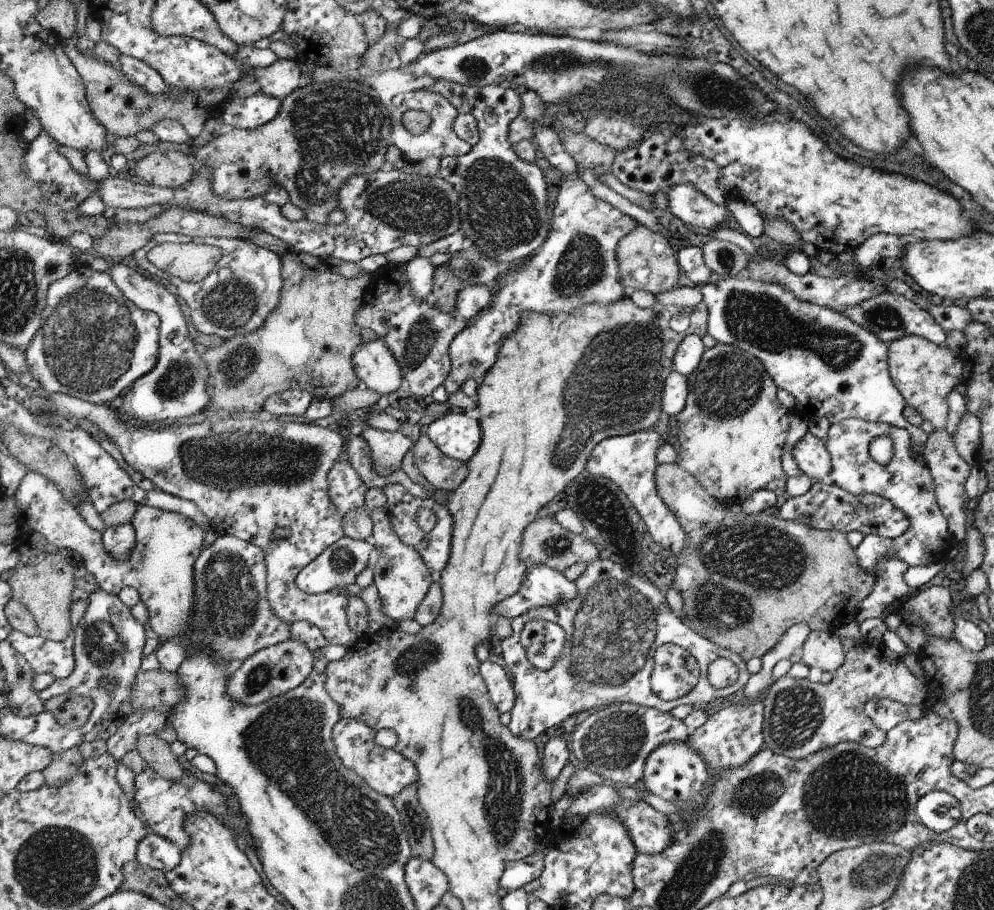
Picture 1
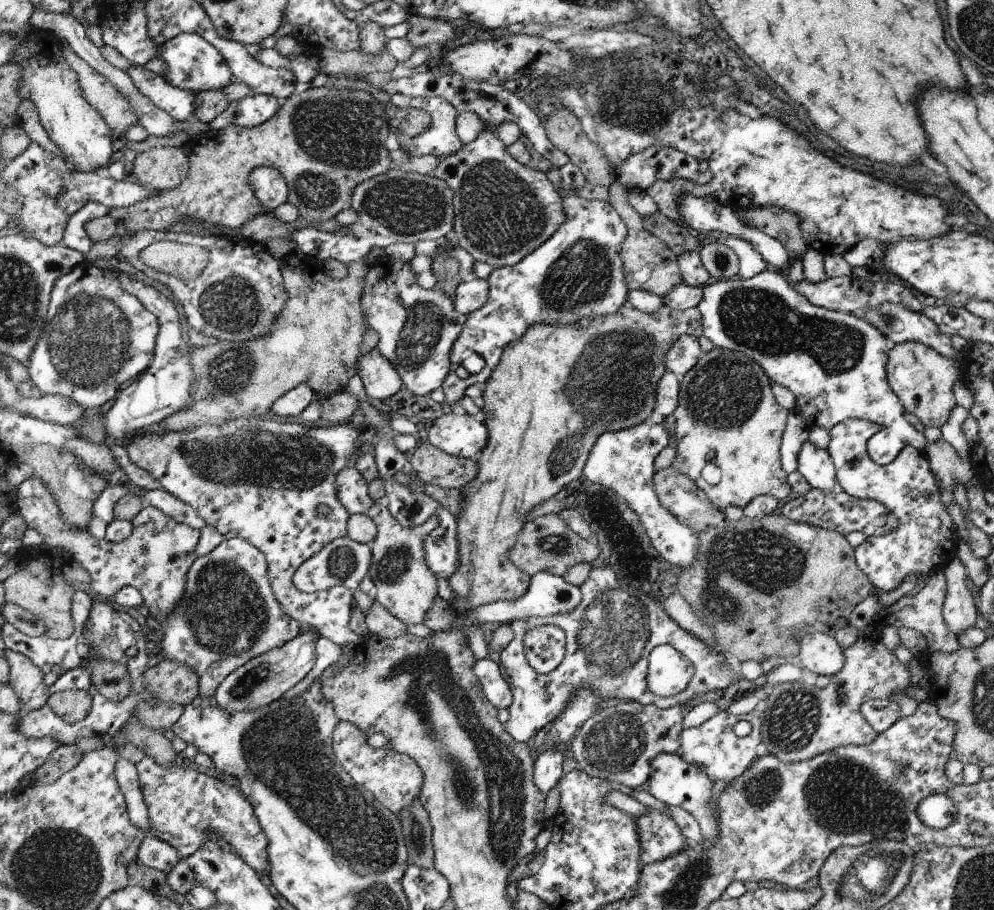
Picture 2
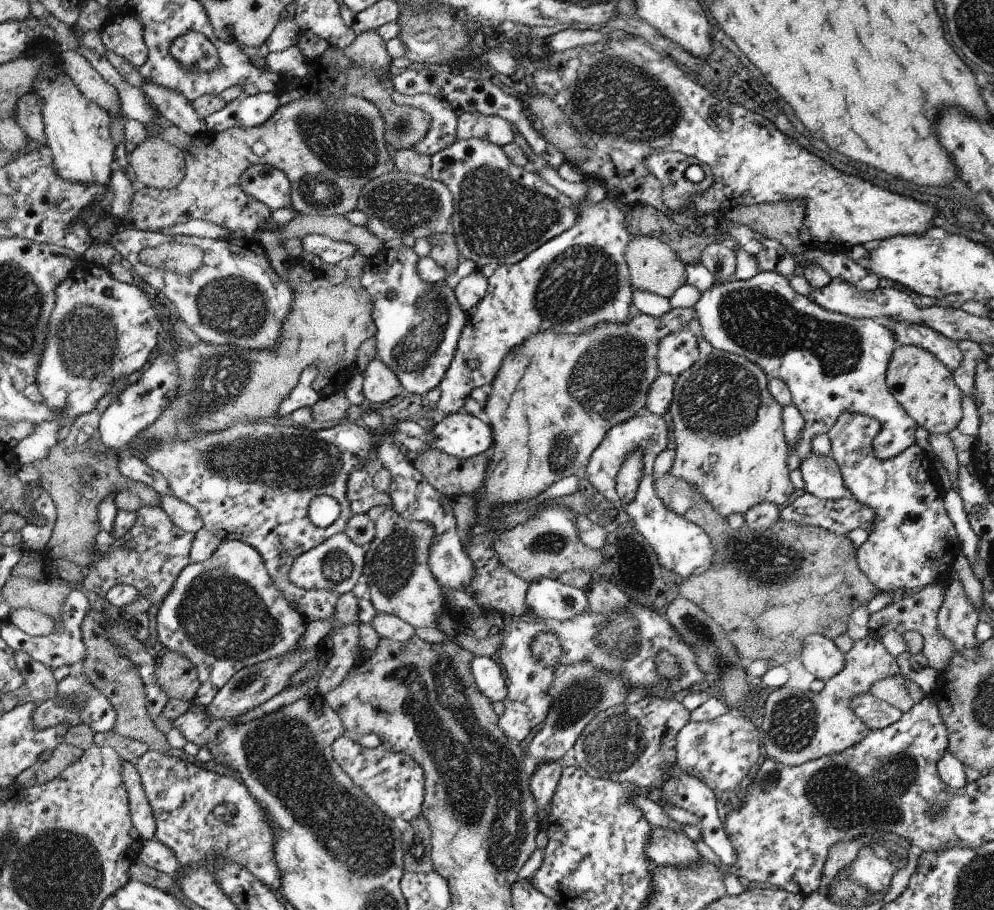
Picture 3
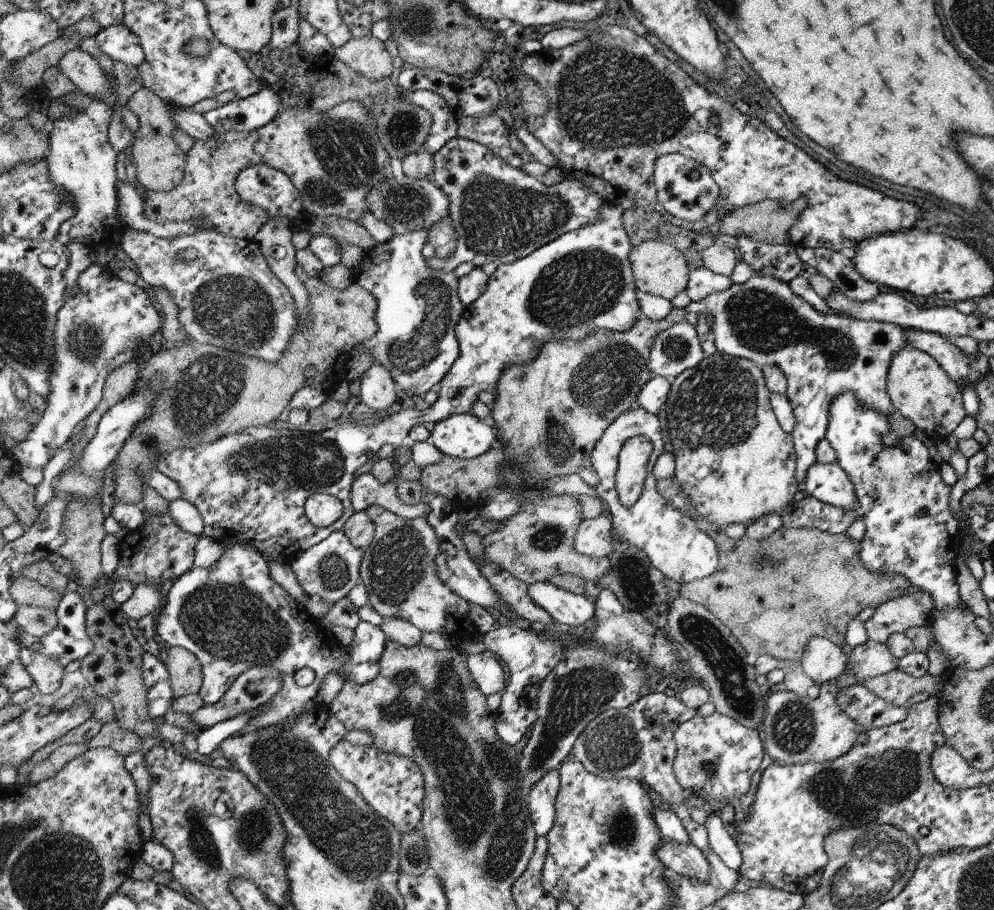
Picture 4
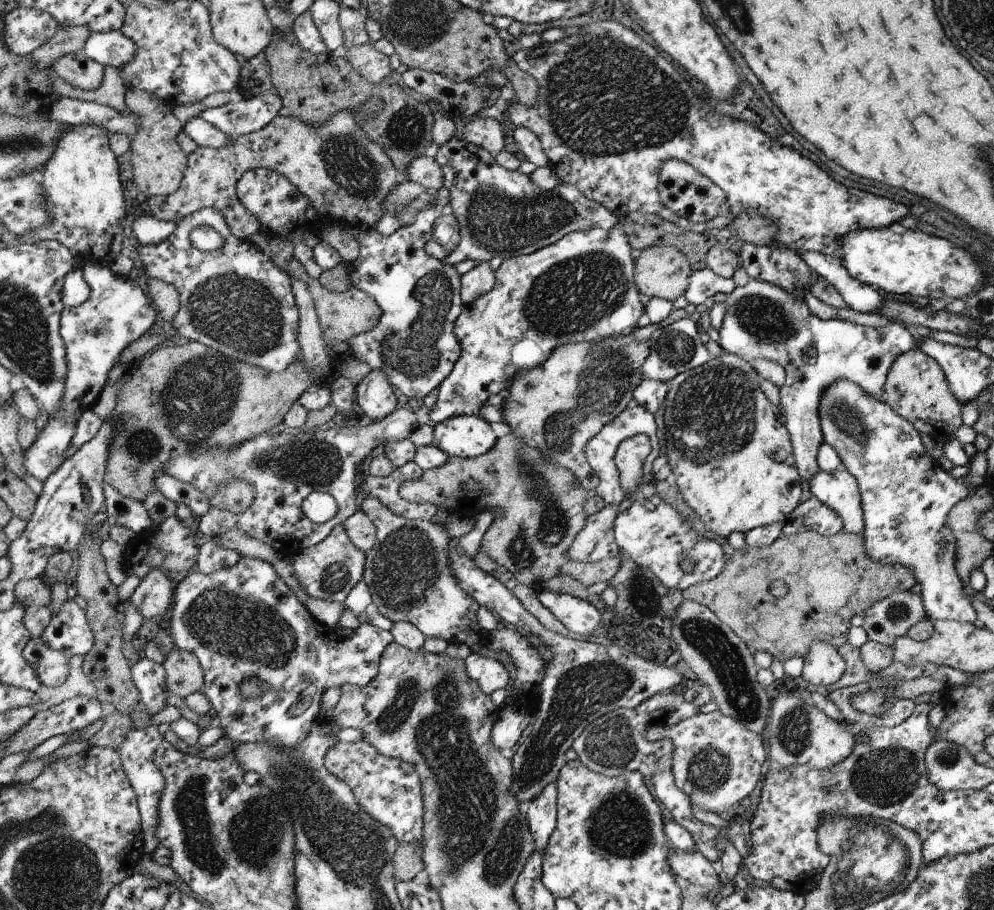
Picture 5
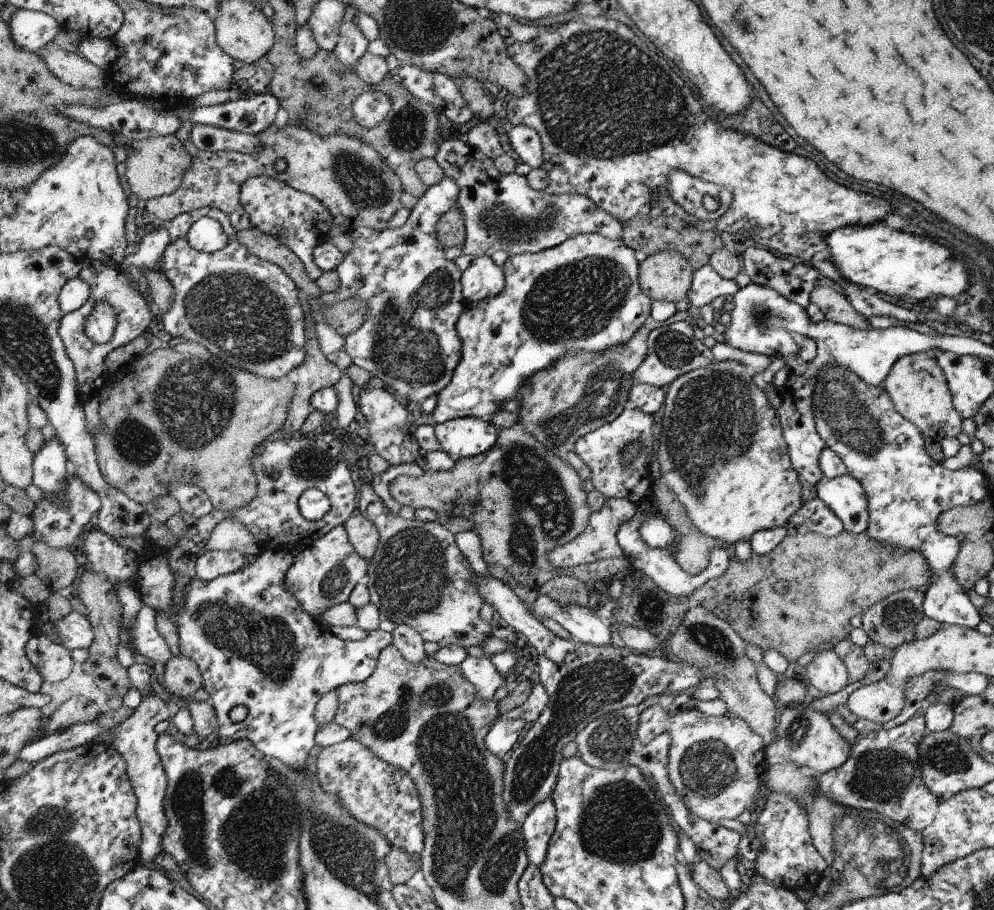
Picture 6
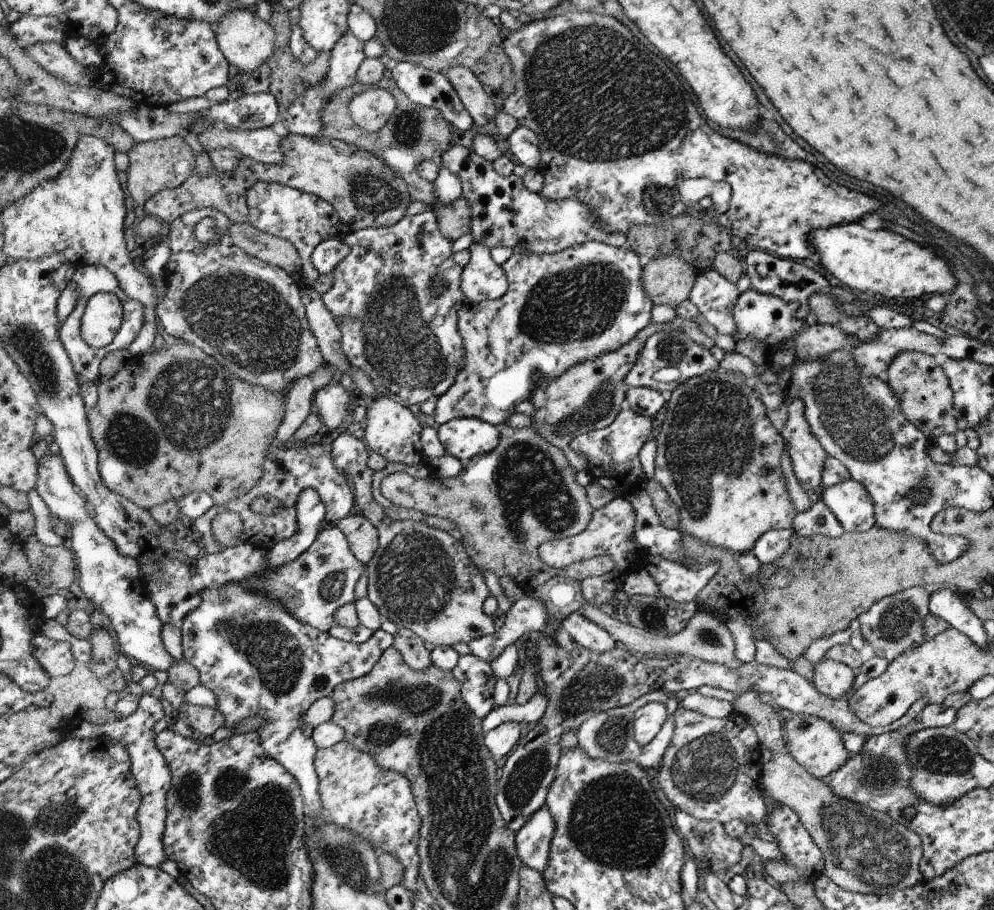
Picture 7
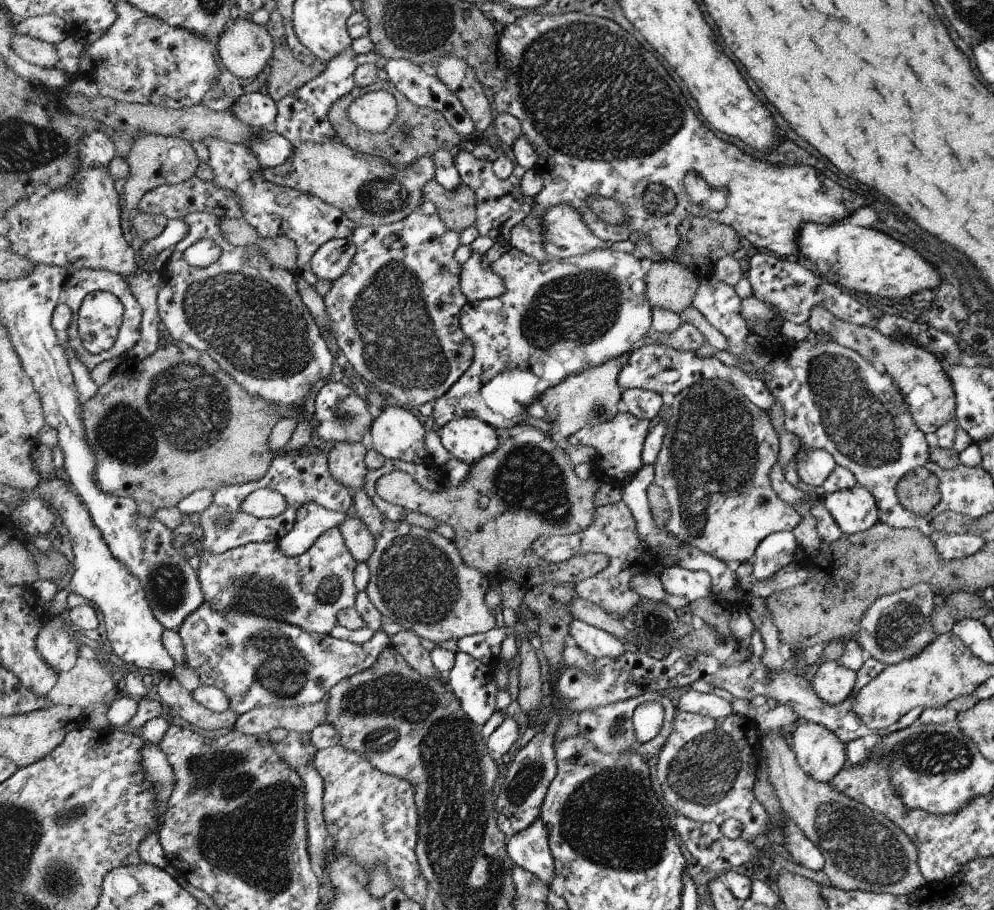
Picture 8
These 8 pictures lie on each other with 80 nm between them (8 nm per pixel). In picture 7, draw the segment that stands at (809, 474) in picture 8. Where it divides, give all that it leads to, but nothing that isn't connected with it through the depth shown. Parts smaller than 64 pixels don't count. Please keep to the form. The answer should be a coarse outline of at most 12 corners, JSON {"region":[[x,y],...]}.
{"region":[[787,402],[782,430],[792,470],[807,488],[823,482],[827,451],[806,405]]}

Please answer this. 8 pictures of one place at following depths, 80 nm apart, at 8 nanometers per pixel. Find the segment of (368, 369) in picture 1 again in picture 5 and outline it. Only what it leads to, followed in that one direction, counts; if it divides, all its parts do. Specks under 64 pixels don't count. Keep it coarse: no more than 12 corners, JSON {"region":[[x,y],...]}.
{"region":[[372,369],[357,385],[357,410],[373,421],[396,409],[389,376]]}

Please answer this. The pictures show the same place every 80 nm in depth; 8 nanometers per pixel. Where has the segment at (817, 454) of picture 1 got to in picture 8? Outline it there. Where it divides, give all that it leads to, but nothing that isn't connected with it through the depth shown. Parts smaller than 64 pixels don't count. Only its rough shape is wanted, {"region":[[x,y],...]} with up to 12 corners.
{"region":[[860,484],[827,493],[843,534],[879,522],[878,501]]}

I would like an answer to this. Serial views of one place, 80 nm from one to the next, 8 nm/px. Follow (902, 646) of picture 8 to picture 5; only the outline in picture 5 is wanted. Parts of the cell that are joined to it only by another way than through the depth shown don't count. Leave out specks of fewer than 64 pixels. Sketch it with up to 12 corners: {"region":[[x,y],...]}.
{"region":[[916,588],[880,599],[861,626],[892,647],[928,616]]}

